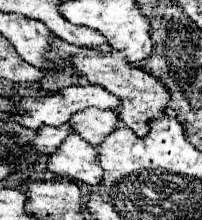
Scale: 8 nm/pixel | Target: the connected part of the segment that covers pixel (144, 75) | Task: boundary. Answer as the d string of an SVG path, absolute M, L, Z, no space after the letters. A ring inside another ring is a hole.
M87 50L85 54L71 56L71 64L91 84L103 86L105 90L109 90L111 94L115 94L123 100L123 104L117 108L117 114L137 136L149 134L147 124L151 122L151 118L157 118L159 114L163 114L169 100L171 100L171 90L167 90L167 86L163 86L163 82L159 82L159 78L151 76L149 72L145 72L141 68L131 66L123 58L123 54L119 54L119 52L103 54L103 52L97 52L97 50Z

